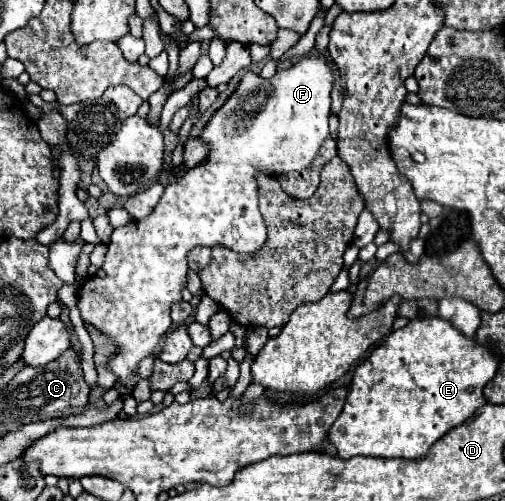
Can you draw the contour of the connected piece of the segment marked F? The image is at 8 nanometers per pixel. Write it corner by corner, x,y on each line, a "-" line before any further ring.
308,54
288,70
276,72
272,78
264,80
254,72
246,72
236,92
230,100
212,116
202,132
202,140
210,144
210,156
206,164
190,168
174,184
166,186
154,212
144,220
134,220
122,228
116,228
106,260
104,278
86,278
80,288
78,308
84,322
90,322
98,332
114,338
120,344
120,352
110,362
110,370
126,380
134,374
138,362
160,344
160,340
172,328
170,306
182,300
182,288
186,286
186,252
194,246
214,246
222,244
238,254
254,254
266,242
266,224
258,210
258,192
254,174
282,174
290,170
308,168
314,160
320,144
330,136
328,116
330,116
330,94
334,84
332,62
322,54

